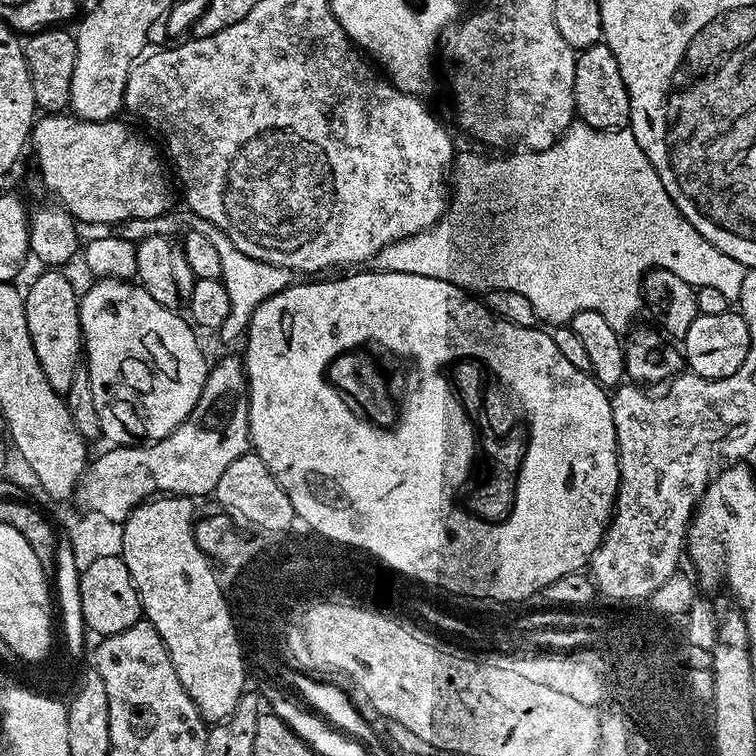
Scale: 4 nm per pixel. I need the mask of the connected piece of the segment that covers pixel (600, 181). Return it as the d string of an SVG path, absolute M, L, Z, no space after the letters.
M574 122L560 135L554 146L541 152L516 150L513 153L513 156L496 154L493 155L496 156L493 160L487 160L476 152L457 151L450 169L450 199L447 201L444 215L436 221L433 228L427 228L425 232L407 236L378 250L378 254L370 261L371 267L378 272L418 274L426 278L438 278L442 282L450 282L454 286L463 288L469 294L483 294L490 288L515 290L529 300L530 306L534 306L537 321L548 326L564 326L572 320L574 314L582 310L598 310L598 314L602 314L602 318L606 318L606 322L610 322L610 326L614 326L614 330L621 334L629 331L633 323L631 320L636 315L641 315L640 283L644 281L644 274L652 268L670 270L670 274L678 274L682 282L690 282L695 289L712 286L724 294L730 302L739 301L742 294L742 278L746 271L744 264L730 258L730 254L722 254L718 246L706 242L706 238L702 238L702 234L698 234L698 230L694 230L694 226L686 222L678 206L674 206L670 194L666 194L666 186L662 186L662 178L658 178L658 170L654 170L642 146L638 146L638 138L634 138L631 127L592 128L588 124Z

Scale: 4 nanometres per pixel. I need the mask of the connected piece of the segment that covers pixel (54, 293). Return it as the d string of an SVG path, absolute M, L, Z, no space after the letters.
M44 270L25 291L24 309L34 350L46 376L46 382L61 394L70 390L74 374L82 364L82 337L80 334L80 301L78 288L71 284L60 270Z

